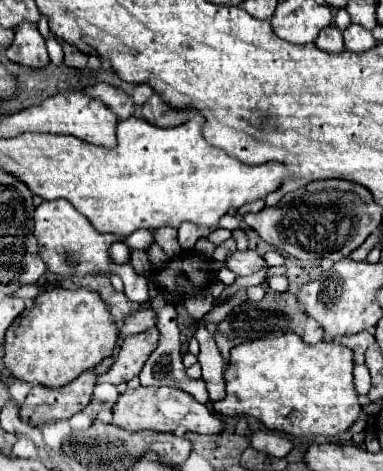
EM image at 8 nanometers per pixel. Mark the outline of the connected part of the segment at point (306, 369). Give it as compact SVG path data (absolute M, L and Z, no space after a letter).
M284 334L240 344L224 370L226 398L214 402L214 410L224 416L254 416L268 430L294 436L338 436L362 416L352 368L352 350L340 342L310 346L296 334Z

